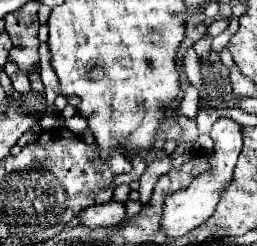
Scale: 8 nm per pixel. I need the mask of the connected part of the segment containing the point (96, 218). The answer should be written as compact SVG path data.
M109 201L105 205L93 205L89 209L83 209L77 217L79 217L81 225L85 225L89 229L115 227L125 217L125 205L117 203L117 201Z

